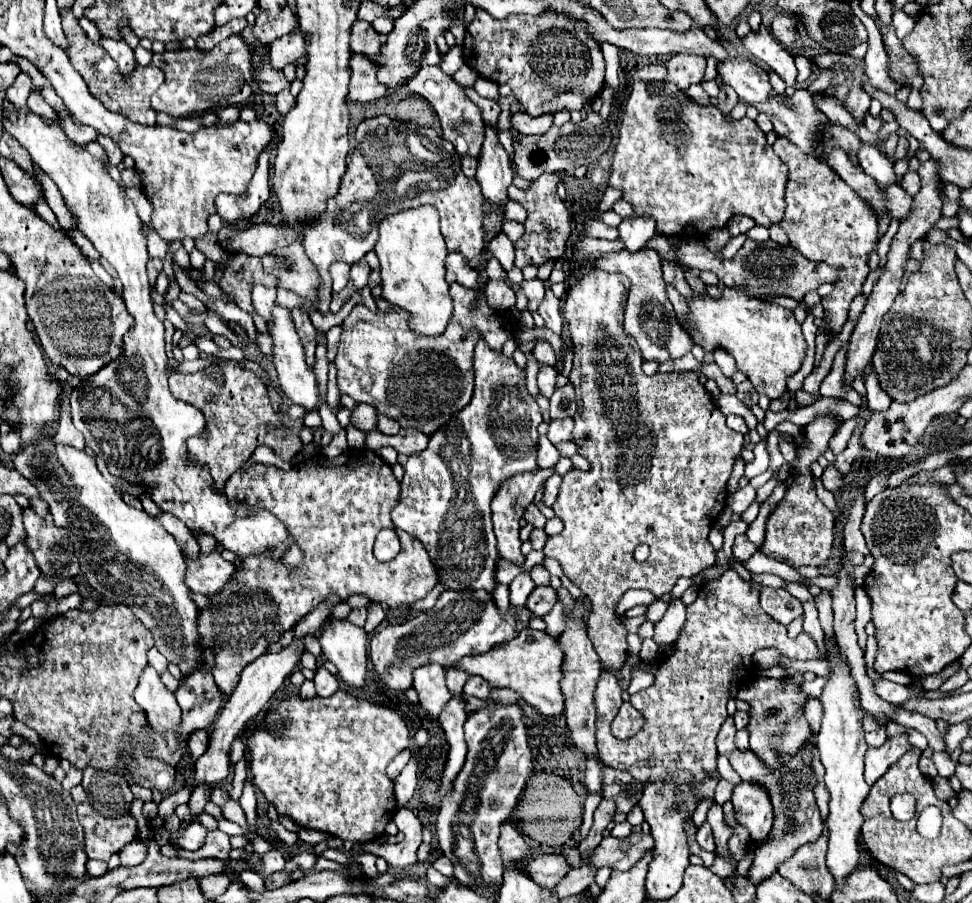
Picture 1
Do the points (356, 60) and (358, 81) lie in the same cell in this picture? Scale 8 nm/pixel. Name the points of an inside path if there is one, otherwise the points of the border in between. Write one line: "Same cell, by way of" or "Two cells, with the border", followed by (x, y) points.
Same cell, by way of (357, 71)

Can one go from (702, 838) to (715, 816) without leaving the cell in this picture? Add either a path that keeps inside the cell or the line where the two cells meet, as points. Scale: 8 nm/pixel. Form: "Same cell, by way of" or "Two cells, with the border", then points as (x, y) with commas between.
Two cells, with the border (708, 821), (708, 824), (710, 824), (710, 826), (712, 827), (713, 837), (715, 840), (715, 853)

